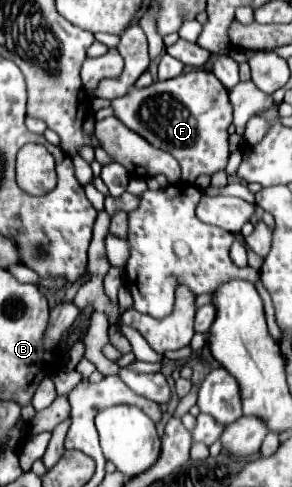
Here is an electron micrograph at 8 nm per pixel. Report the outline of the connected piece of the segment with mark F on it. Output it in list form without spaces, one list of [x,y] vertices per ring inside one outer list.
[[[204,69],[182,73],[150,87],[132,87],[126,95],[112,101],[114,115],[150,145],[176,157],[182,167],[182,181],[194,183],[198,175],[214,175],[226,169],[228,127],[232,125],[232,105],[226,87]]]

